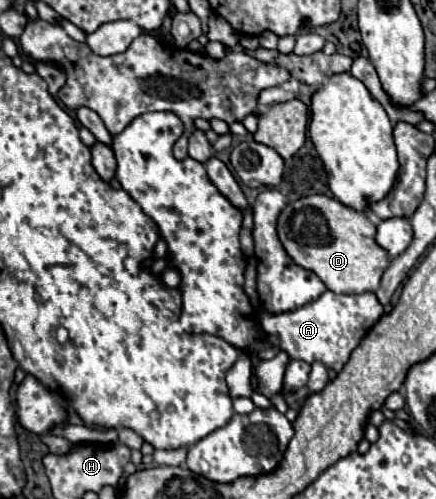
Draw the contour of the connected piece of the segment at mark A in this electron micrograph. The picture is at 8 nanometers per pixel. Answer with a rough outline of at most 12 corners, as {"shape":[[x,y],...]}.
{"shape":[[374,292],[262,312],[278,350],[340,372],[384,316]]}

